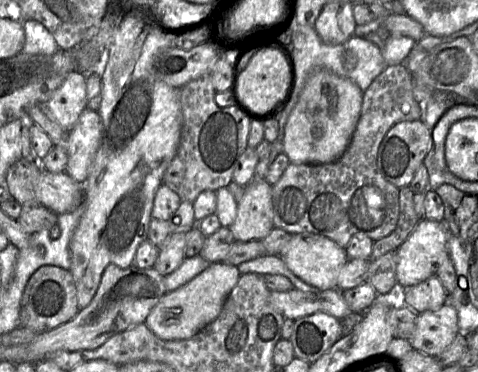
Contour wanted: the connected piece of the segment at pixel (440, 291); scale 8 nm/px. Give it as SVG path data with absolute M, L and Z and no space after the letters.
M436 275L404 289L404 307L417 314L437 311L447 303L447 300L448 294Z

